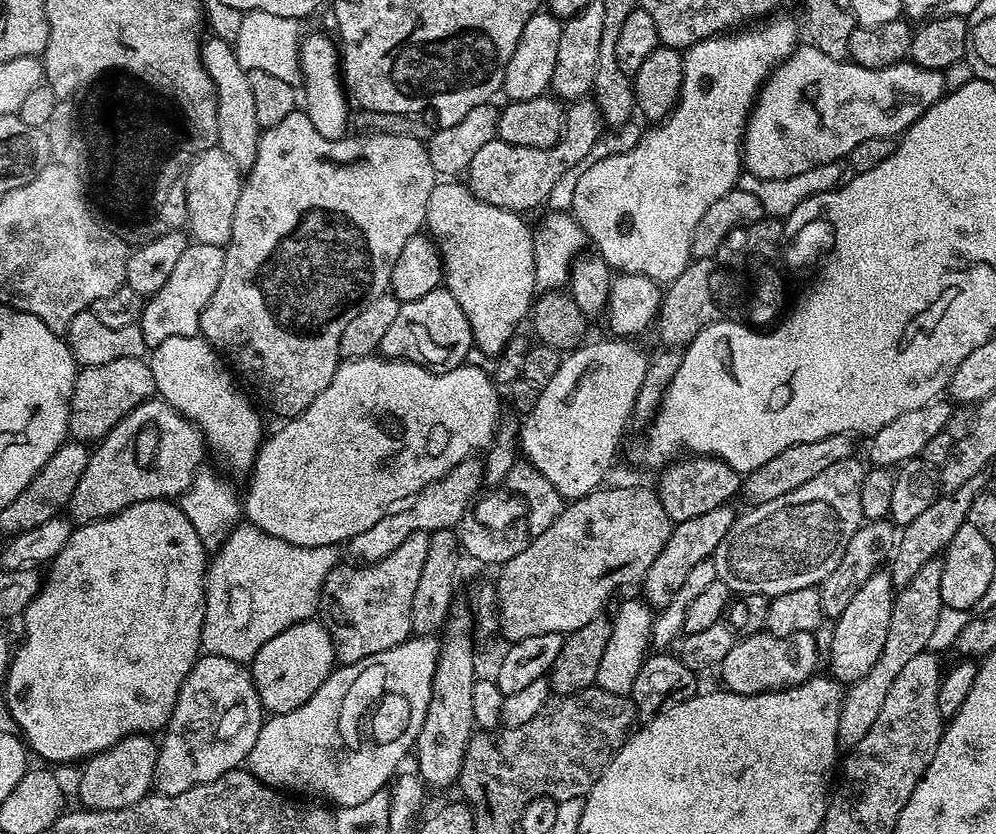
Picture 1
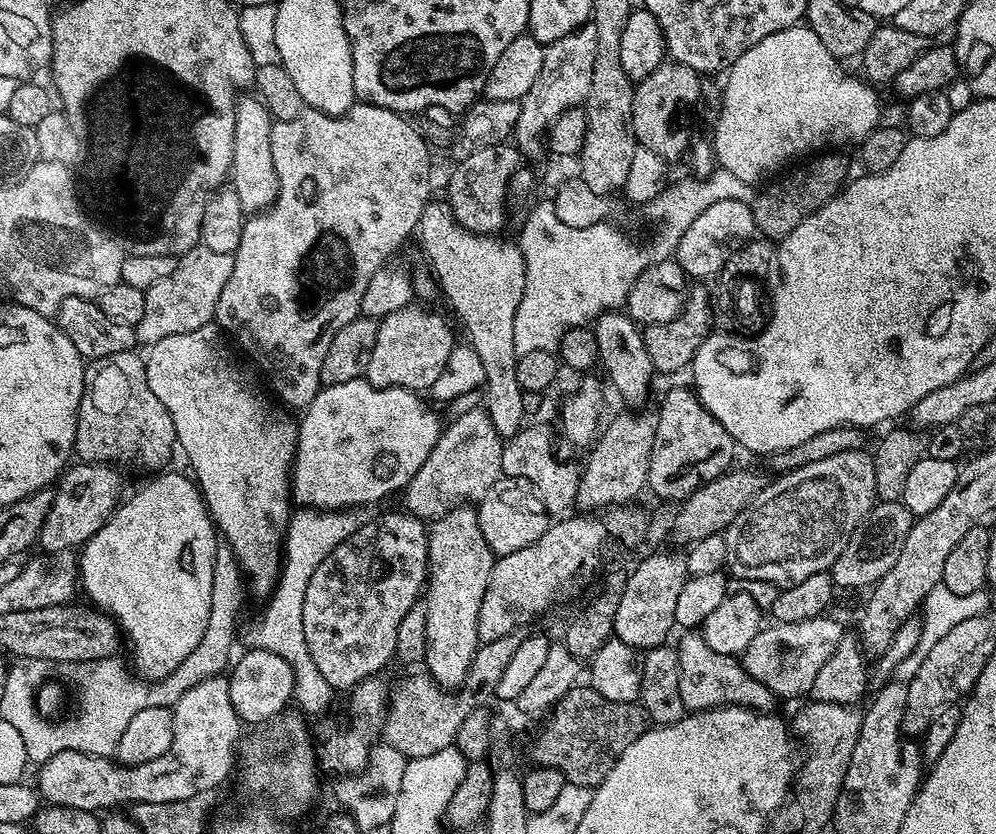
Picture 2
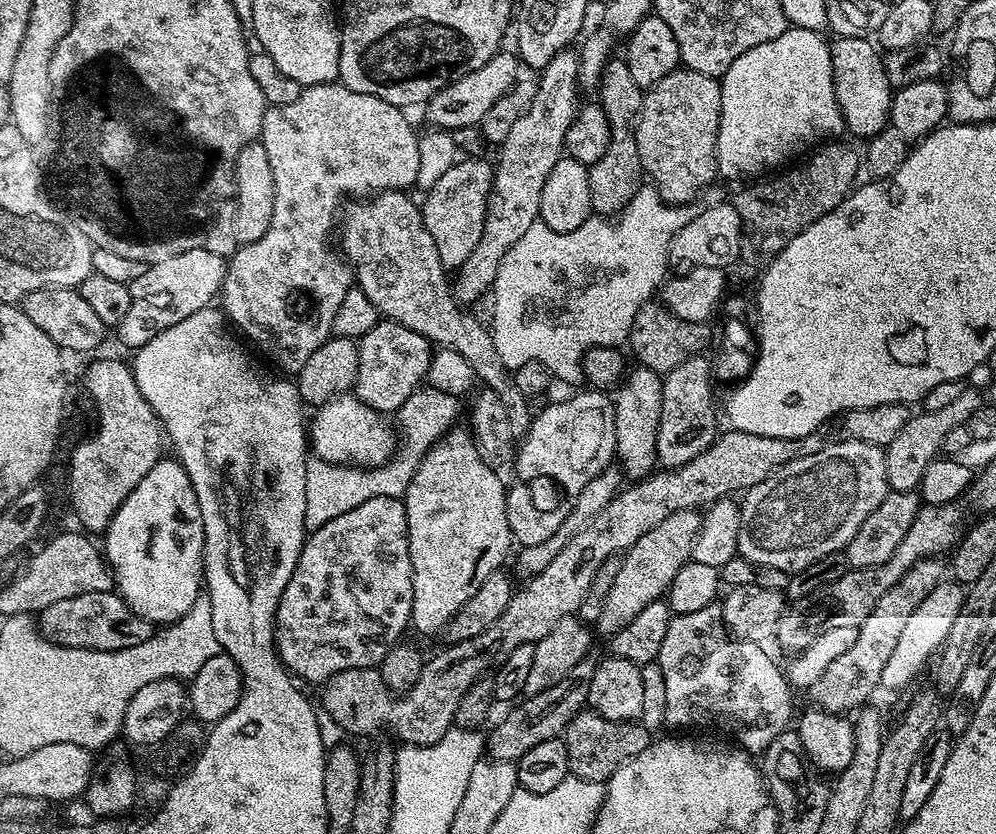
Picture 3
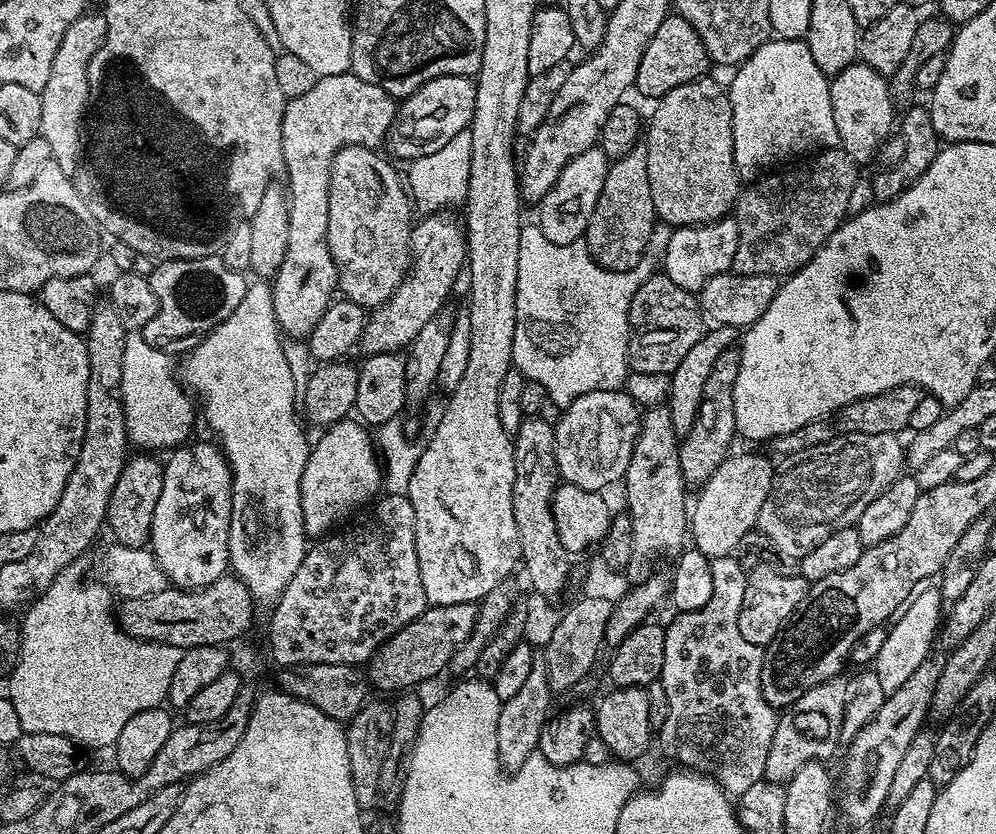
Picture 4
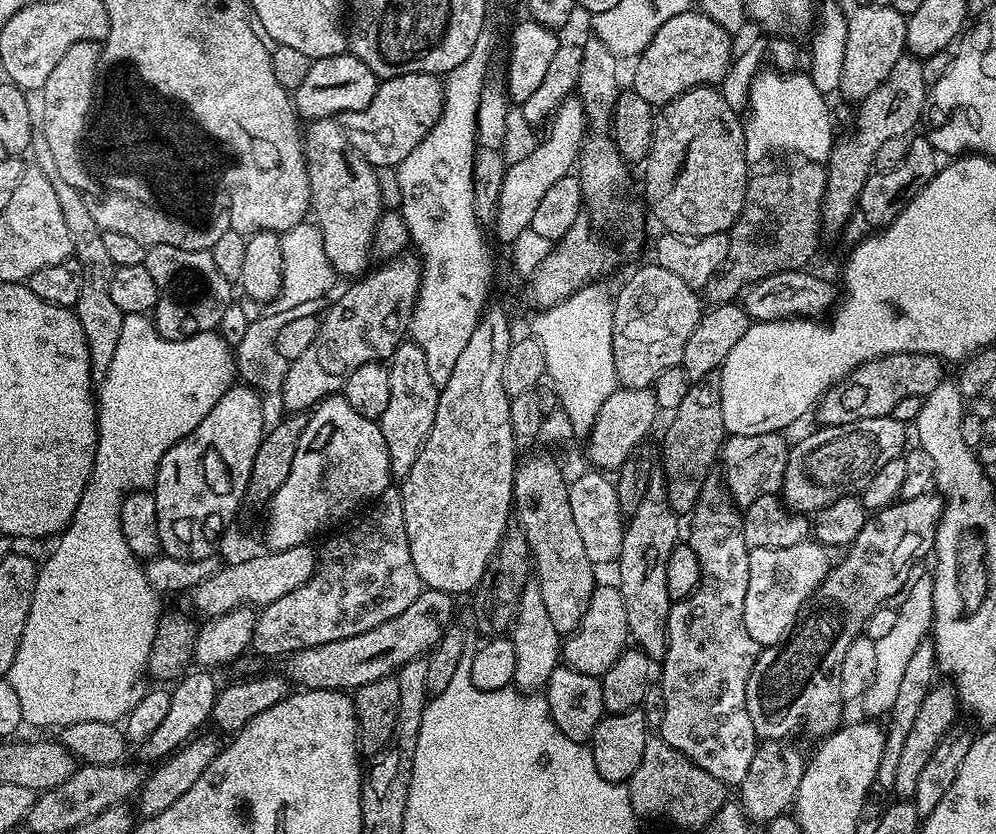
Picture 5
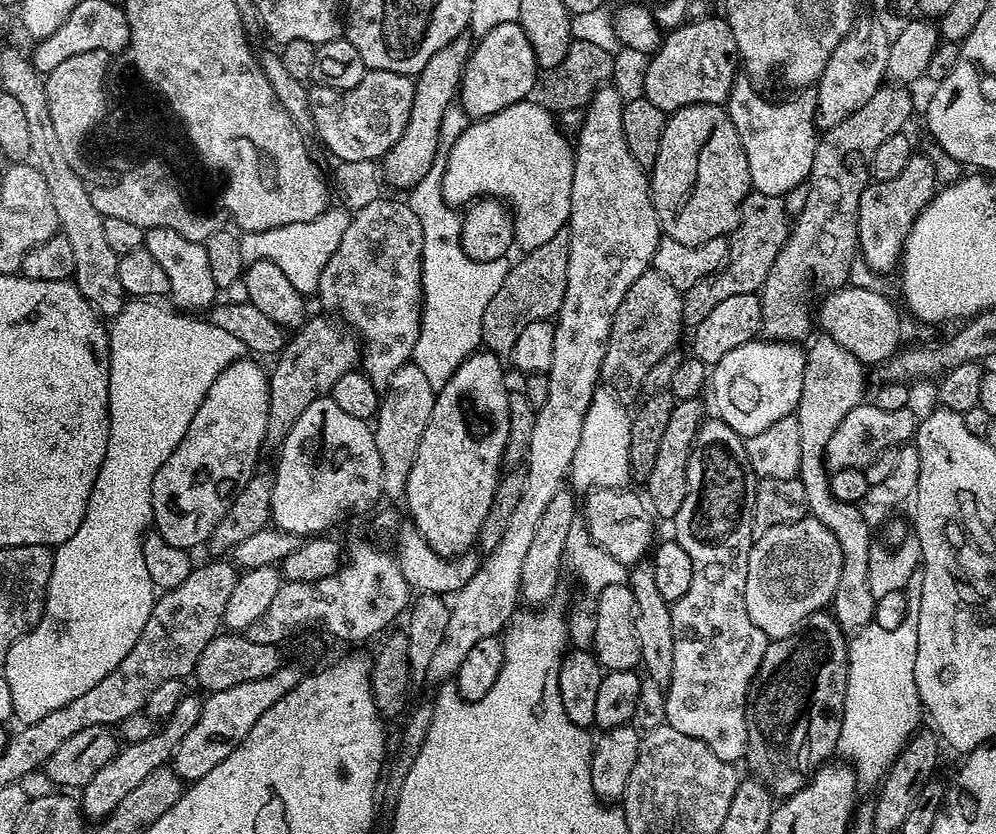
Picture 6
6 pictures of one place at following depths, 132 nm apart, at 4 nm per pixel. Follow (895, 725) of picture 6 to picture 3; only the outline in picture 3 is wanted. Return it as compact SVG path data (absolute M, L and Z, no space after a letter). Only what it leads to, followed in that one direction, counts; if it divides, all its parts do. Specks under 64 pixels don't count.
M942 582L934 586L934 590L926 594L926 598L922 598L922 602L914 610L914 614L910 614L910 619L902 629L902 638L898 638L898 647L894 650L894 654L890 654L890 662L886 662L886 670L882 670L881 689L906 687L912 678L927 666L928 659L933 655L932 660L941 651L947 635L950 634L950 628L954 626L954 620L958 617L958 612L962 610L965 593L965 589L955 582Z

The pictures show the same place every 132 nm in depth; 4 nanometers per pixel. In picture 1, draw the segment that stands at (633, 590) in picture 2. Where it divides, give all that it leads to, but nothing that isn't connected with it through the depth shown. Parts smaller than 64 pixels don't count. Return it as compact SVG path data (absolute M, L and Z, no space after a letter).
M731 503L723 504L710 510L710 514L698 514L698 518L686 518L686 522L673 527L666 546L662 546L662 554L658 554L658 558L654 558L654 563L650 565L650 570L646 570L642 581L643 599L651 604L653 609L661 610L669 604L674 598L674 594L678 594L678 590L682 590L682 582L686 582L690 570L694 570L694 566L698 566L698 562L716 555L718 542L722 542L722 538L726 538L726 530L730 530L730 526L737 518L737 509L734 510L732 507Z

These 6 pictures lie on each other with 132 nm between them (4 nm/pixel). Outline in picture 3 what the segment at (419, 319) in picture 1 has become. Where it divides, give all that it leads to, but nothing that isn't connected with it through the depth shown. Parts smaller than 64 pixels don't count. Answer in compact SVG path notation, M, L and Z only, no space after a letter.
M384 318L370 330L370 334L360 337L358 354L358 378L354 395L375 412L395 414L414 394L414 390L425 383L428 367L434 355L433 345L422 334L402 326L398 322Z

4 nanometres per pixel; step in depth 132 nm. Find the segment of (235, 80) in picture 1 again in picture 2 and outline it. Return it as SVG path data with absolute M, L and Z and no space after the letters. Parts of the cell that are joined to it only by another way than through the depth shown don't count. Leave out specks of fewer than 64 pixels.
M241 95L236 102L234 118L234 158L230 188L236 192L244 214L255 214L270 208L278 194L278 174L274 170L274 153L270 150L270 134L274 123L259 95Z

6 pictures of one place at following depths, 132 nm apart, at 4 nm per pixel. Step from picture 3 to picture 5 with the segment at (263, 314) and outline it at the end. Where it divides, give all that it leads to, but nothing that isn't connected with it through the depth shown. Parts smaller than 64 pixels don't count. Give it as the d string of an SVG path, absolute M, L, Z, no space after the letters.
M351 54L313 60L302 86L298 86L294 93L297 113L305 121L311 122L336 118L341 112L366 110L366 106L370 106L374 98L377 83L378 77L372 73L370 66L366 66L366 62Z

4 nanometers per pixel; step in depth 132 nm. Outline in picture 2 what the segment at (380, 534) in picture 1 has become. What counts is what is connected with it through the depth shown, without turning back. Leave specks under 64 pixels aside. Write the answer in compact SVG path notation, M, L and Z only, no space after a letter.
M483 407L474 410L466 410L466 414L456 416L453 424L443 429L440 438L434 450L430 450L430 454L426 458L426 462L422 462L422 466L418 466L418 474L414 474L414 478L410 478L407 488L403 489L404 496L403 507L411 512L418 519L431 522L445 516L451 508L459 508L467 505L469 502L479 502L483 500L486 493L491 488L497 487L504 476L502 470L502 454L504 453L505 441L494 428L493 422Z

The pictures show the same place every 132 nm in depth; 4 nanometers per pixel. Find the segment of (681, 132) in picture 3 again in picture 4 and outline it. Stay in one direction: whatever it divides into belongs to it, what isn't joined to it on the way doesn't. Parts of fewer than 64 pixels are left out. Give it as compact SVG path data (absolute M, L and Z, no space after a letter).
M705 74L696 80L686 82L682 86L674 86L667 94L659 97L656 109L652 112L652 121L646 124L646 147L648 157L646 158L646 170L650 174L650 194L654 198L654 210L657 217L663 223L672 228L685 228L691 224L709 224L714 220L720 220L723 216L729 215L736 207L736 197L739 196L742 187L741 177L734 162L734 130L732 129L732 103L728 97L725 85L720 85L718 81L711 80L711 75Z

